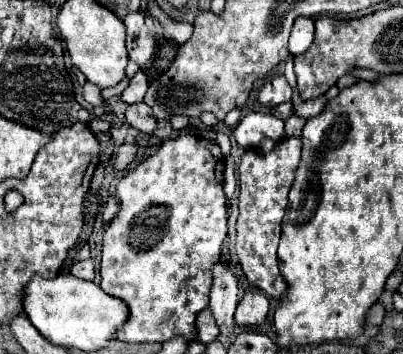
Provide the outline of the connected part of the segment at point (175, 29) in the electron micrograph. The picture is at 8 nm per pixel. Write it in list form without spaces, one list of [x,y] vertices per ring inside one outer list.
[[[160,16],[160,18],[162,18],[160,22],[164,26],[164,36],[168,40],[174,40],[176,44],[184,44],[192,36],[192,24],[188,24],[188,22],[174,22],[174,20],[166,18],[166,16]]]

